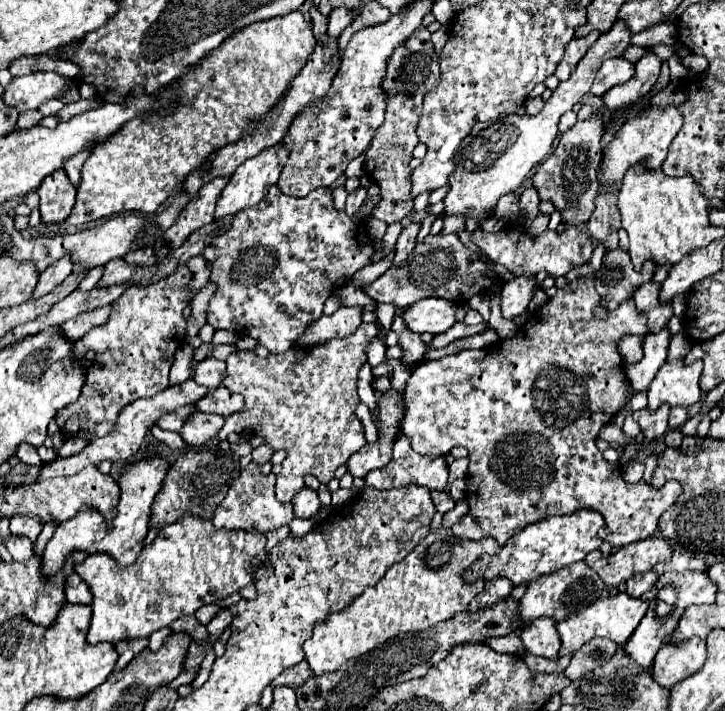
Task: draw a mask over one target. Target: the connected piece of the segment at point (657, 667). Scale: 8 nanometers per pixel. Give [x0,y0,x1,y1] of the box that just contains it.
[653,638,705,686]

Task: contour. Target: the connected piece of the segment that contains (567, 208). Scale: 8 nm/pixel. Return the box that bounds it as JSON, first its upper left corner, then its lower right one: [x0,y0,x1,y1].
[533,114,603,226]

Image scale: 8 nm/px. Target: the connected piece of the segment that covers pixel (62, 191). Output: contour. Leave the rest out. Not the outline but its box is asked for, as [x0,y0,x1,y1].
[37,170,77,222]

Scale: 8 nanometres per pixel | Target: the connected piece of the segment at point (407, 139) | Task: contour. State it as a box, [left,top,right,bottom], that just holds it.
[365,26,439,224]

